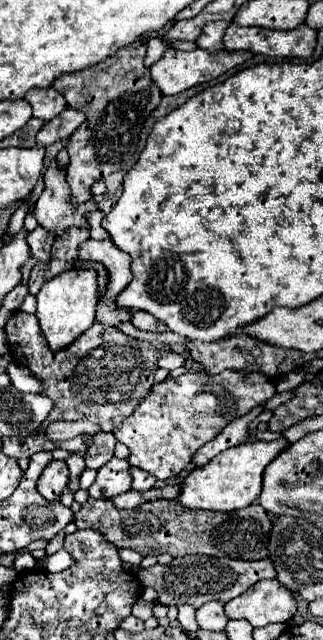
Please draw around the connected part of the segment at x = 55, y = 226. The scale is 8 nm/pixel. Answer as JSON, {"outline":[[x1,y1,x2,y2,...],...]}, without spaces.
{"outline":[[57,159,51,161,49,169,43,175,43,193,35,203,35,217,39,225,43,225,47,231,51,231,55,237,61,235,67,227,89,227,85,221,87,211,95,211,97,205,93,201,87,201,85,205,79,205,77,209,69,205,69,185,65,181,65,169,59,167]]}

